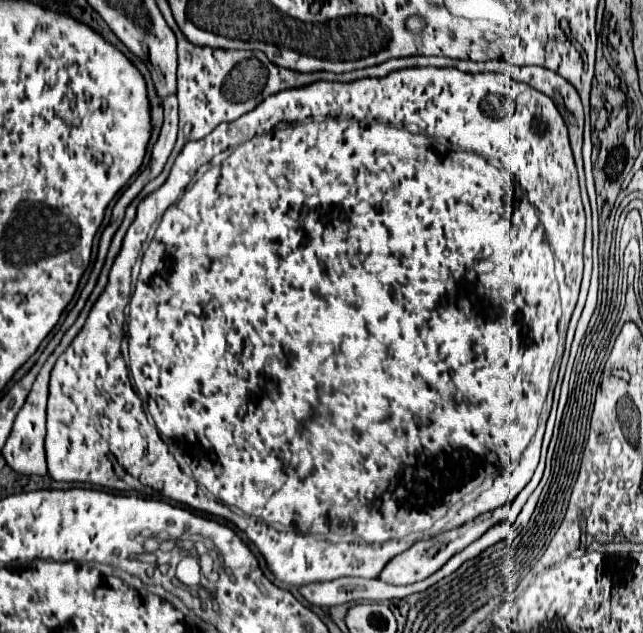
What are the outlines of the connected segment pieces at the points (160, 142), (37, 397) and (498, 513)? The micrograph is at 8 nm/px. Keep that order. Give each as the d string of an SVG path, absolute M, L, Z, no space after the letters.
M167 79L156 80L156 84L154 84L155 91L161 97L163 105L167 105L167 109L165 109L165 121L163 121L163 127L159 131L159 137L157 137L157 141L155 141L155 145L151 149L151 161L149 161L149 165L129 185L133 189L125 191L127 197L121 197L119 199L121 205L129 203L129 197L133 199L133 193L141 191L141 187L145 183L149 183L151 179L154 179L161 173L161 169L163 169L163 165L165 165L165 161L167 161L167 157L169 157L169 153L171 153L171 149L175 145L175 139L177 139L177 95L167 95Z
M75 323L75 327L69 329L69 331L63 335L61 343L55 347L55 351L47 357L45 365L41 367L41 371L39 371L39 375L37 375L33 387L31 387L31 393L29 393L25 405L23 405L21 411L17 413L17 419L15 419L13 431L11 431L11 435L9 435L9 439L7 439L5 447L3 447L3 451L1 451L3 457L5 457L5 461L7 461L7 465L11 465L11 469L15 469L17 473L23 473L23 475L47 475L45 445L43 445L43 443L45 443L45 433L47 433L47 429L45 429L45 405L47 405L49 373L51 373L51 369L53 369L57 357L59 357L69 345L71 345L73 337L77 335L77 331L79 331L81 327L83 327L83 323Z
M501 505L493 511L487 511L485 515L477 517L475 521L471 523L465 523L457 529L451 529L447 533L441 533L433 539L427 539L427 541L419 541L415 543L411 549L407 549L405 553L401 553L401 557L393 557L393 561L381 571L379 579L385 581L385 583L391 583L391 585L409 585L409 583L417 583L417 581L423 581L425 577L433 575L437 569L441 569L455 553L463 551L467 545L471 545L475 539L479 539L487 529L491 529L493 525L499 525L507 519L509 515L509 505Z

